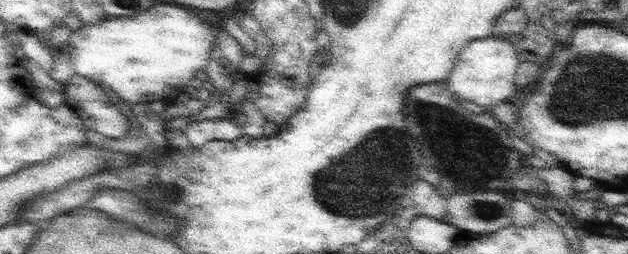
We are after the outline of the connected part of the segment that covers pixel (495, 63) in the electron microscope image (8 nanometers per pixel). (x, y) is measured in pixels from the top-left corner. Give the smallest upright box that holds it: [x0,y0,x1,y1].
[445,34,520,110]

